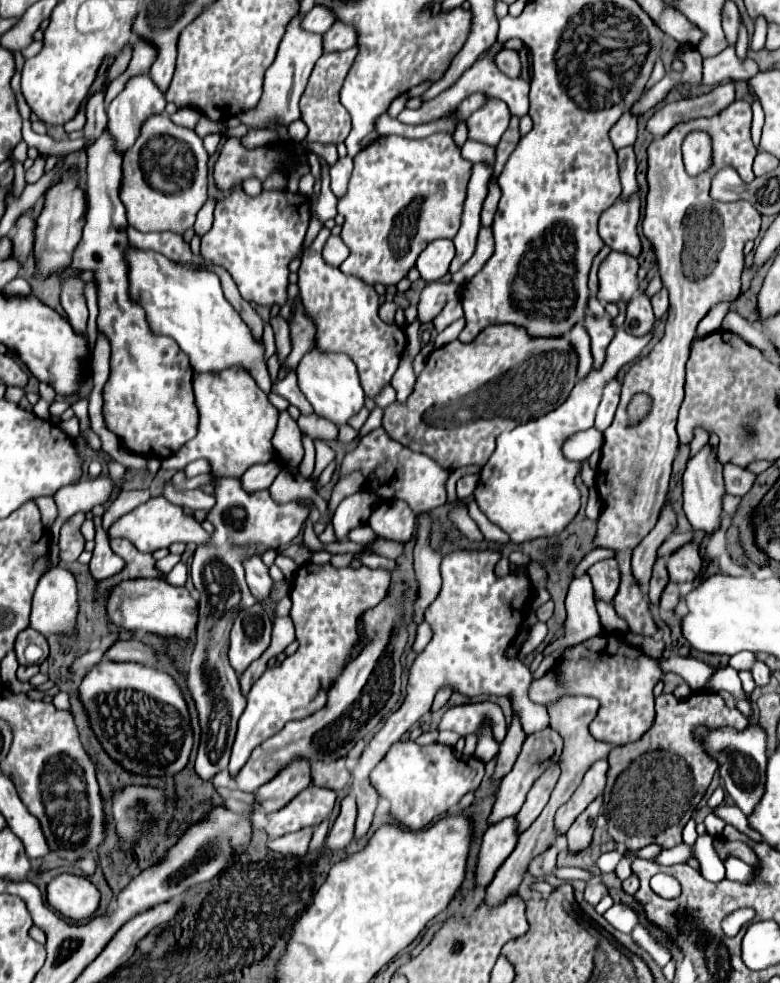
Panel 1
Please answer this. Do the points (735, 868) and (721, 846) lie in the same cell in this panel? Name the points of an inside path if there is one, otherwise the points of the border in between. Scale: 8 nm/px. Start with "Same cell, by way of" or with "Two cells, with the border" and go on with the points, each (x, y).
Two cells, with the border (723, 860), (726, 859), (728, 855), (735, 855), (736, 857), (742, 859), (742, 861), (745, 861), (749, 866), (751, 866)

